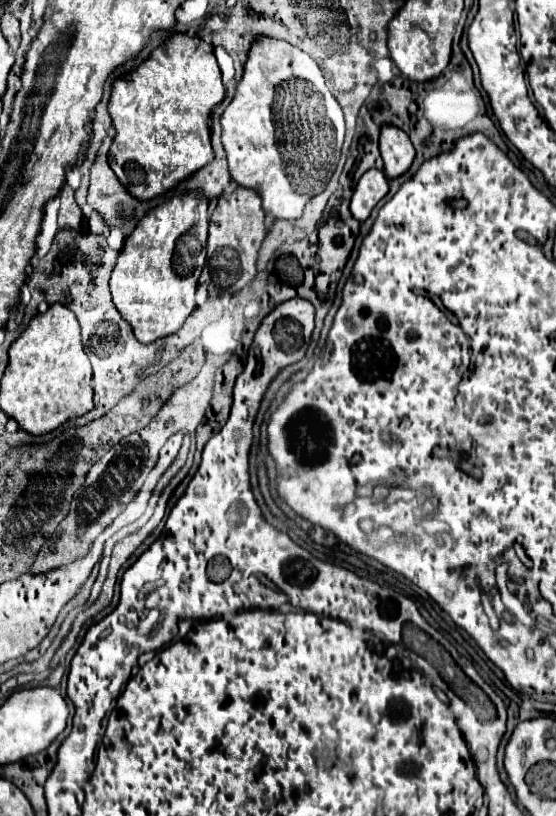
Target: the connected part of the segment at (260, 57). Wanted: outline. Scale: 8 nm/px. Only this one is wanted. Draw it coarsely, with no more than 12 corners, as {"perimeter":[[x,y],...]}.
{"perimeter":[[260,36],[222,118],[236,184],[294,220],[334,174],[342,106]]}

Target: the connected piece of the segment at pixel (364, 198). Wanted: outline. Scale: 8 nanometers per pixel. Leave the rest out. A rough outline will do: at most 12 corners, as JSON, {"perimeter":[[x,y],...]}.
{"perimeter":[[370,168],[358,180],[352,216],[364,222],[386,196],[388,180]]}

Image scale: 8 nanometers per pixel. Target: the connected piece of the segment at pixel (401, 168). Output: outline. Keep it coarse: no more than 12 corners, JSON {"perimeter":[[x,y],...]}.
{"perimeter":[[398,126],[380,128],[386,176],[410,168],[416,152]]}

